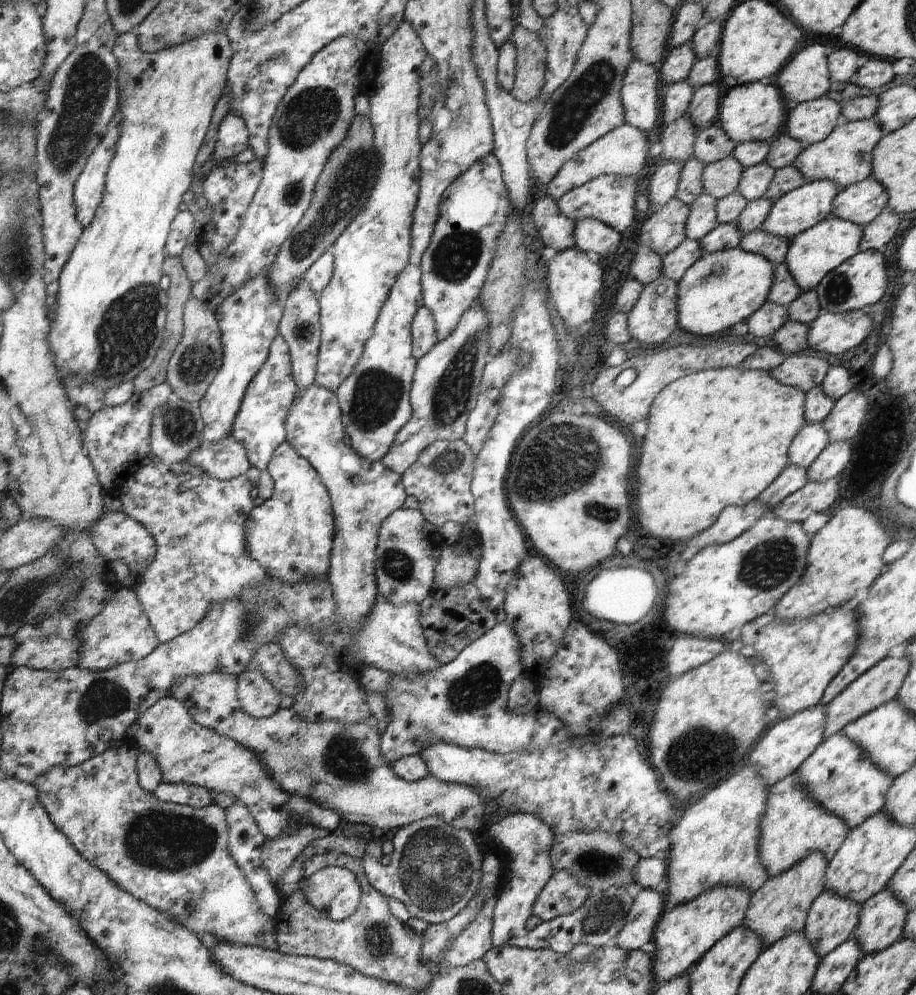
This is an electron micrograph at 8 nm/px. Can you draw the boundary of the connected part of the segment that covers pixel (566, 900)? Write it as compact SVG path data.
M566 868L550 871L543 889L533 904L533 914L543 921L570 914L579 909L591 890L579 885L579 880Z

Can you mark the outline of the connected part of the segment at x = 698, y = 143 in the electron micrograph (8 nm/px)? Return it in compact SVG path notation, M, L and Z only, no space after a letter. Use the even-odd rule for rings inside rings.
M717 123L708 124L697 132L693 156L707 165L726 158L737 144Z

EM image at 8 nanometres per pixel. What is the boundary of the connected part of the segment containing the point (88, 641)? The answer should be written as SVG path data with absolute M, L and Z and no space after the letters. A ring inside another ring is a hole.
M132 588L116 589L101 613L77 627L77 635L81 640L81 656L77 666L89 671L108 670L128 661L140 660L159 645L155 630Z

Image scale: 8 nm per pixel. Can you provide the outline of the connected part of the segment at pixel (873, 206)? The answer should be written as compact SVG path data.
M870 176L856 184L840 188L834 197L829 216L865 227L884 210L886 205L886 189Z

